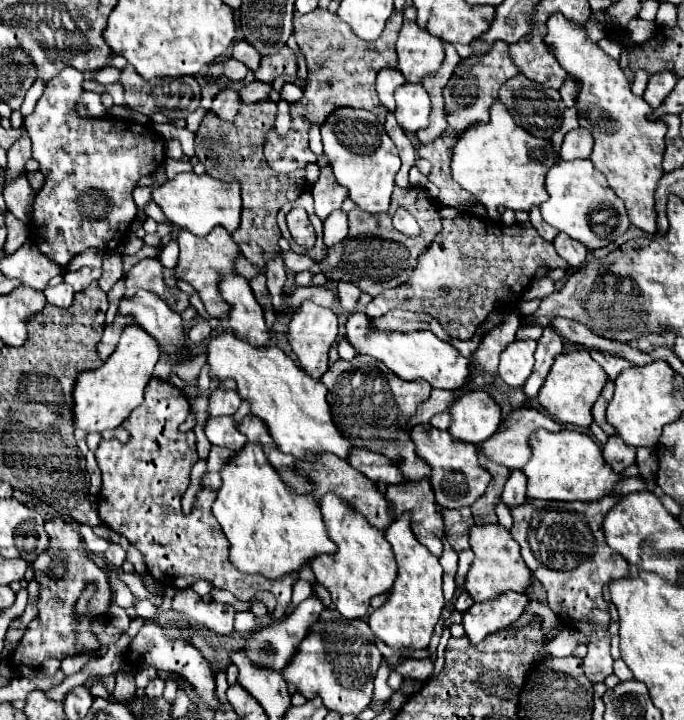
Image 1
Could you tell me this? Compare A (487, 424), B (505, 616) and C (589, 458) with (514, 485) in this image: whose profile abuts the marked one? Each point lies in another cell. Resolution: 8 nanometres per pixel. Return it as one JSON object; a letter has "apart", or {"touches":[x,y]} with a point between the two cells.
{"A":"apart","B":"apart","C":{"touches":[525,484]}}

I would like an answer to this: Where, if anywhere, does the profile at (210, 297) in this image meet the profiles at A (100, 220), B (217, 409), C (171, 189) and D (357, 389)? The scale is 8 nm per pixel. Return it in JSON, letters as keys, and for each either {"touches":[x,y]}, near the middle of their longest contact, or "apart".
{"A":"apart","B":"apart","C":{"touches":[207,234]},"D":"apart"}

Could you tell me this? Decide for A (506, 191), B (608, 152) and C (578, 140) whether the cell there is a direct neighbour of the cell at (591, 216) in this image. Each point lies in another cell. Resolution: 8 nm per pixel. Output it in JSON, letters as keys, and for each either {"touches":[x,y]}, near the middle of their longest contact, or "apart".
{"A":{"touches":[545,181]},"B":{"touches":[612,189]},"C":{"touches":[574,159]}}

